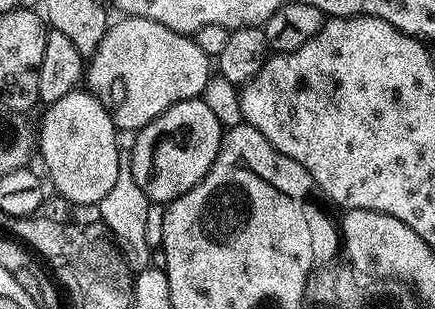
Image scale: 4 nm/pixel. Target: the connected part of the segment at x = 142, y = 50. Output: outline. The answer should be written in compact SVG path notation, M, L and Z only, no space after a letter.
M123 16L118 20L122 21L115 25L113 22L94 48L94 52L89 54L88 64L84 69L84 85L109 113L119 130L143 129L177 101L202 96L202 91L212 75L212 61L204 55L204 51L200 51L200 47L196 47L193 36L172 31L164 27L164 23L152 23L152 19L147 17Z

